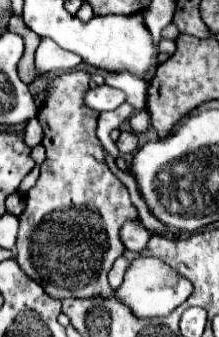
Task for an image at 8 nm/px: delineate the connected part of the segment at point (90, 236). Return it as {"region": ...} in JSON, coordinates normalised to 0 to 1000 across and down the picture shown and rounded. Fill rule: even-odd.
{"region":[[[384,208],[301,214],[274,231],[228,243],[228,291],[183,326],[183,362],[201,380],[201,439],[210,475],[183,493],[183,528],[164,552],[119,576],[119,623],[91,641],[82,688],[82,783],[91,795],[164,831],[219,878],[292,884],[411,884],[411,878],[493,878],[493,807],[539,760],[557,760],[566,730],[548,712],[548,677],[584,653],[630,653],[630,629],[594,599],[575,552],[511,516],[475,475],[475,439],[438,404],[438,368],[457,332],[393,320],[384,285],[411,261],[411,220]]]}

